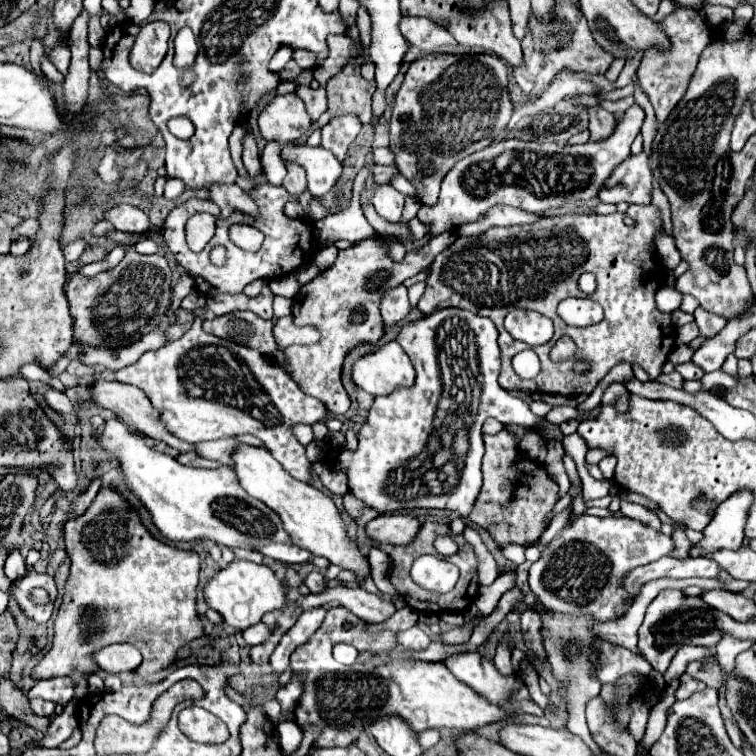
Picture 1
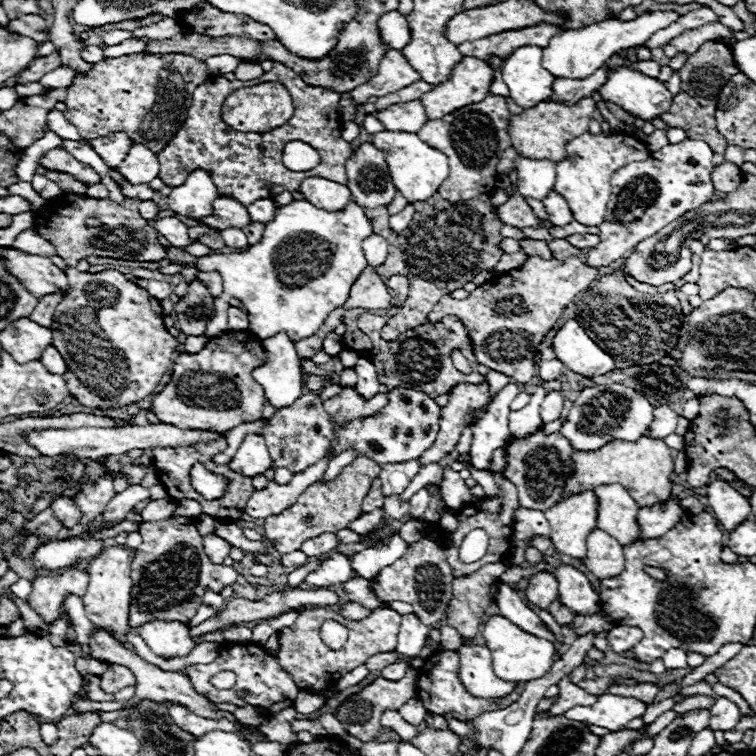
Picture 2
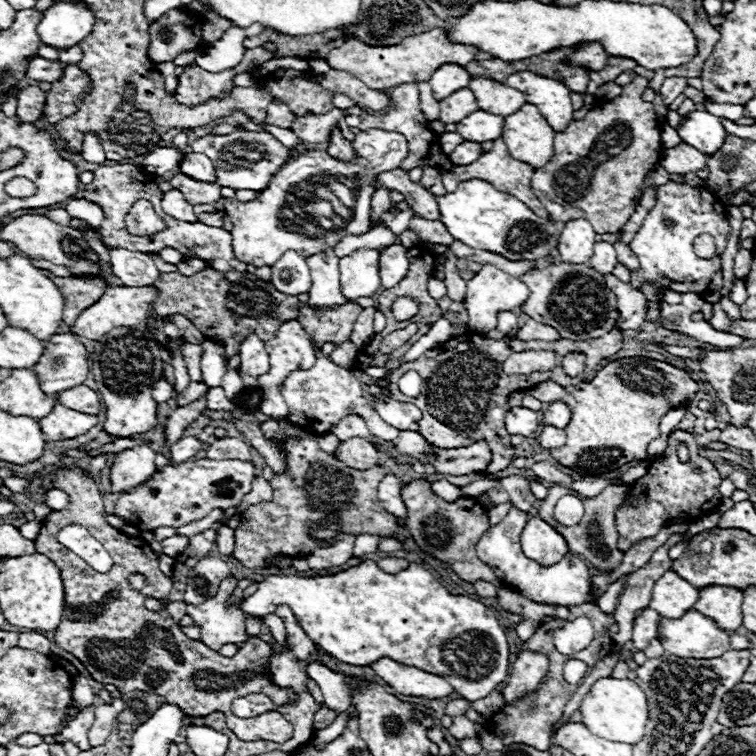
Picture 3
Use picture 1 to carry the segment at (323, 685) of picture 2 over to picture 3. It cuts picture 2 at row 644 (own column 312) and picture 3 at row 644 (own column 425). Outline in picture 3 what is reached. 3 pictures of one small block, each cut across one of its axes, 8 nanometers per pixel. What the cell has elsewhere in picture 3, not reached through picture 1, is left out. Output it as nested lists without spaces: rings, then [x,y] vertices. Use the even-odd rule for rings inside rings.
[[[58,466],[50,472],[50,482],[70,494],[70,504],[64,510],[52,512],[40,528],[36,538],[36,552],[52,558],[64,576],[66,610],[60,628],[54,632],[54,640],[60,648],[74,654],[90,672],[96,682],[114,684],[120,692],[144,690],[164,696],[168,702],[178,704],[188,716],[206,716],[214,710],[224,712],[228,728],[240,740],[270,740],[284,742],[292,738],[292,724],[276,710],[266,716],[234,718],[230,704],[238,696],[250,692],[264,692],[274,698],[274,704],[296,704],[296,692],[292,688],[276,688],[268,676],[268,660],[272,658],[272,646],[256,636],[250,636],[236,656],[224,658],[216,650],[210,650],[200,640],[190,640],[174,624],[166,610],[148,612],[144,600],[148,596],[166,598],[172,590],[172,580],[158,568],[158,556],[142,536],[128,536],[106,522],[106,510],[102,494],[96,482],[80,466]],[[68,524],[82,524],[100,544],[110,552],[114,566],[110,572],[100,574],[84,564],[68,548],[58,548],[56,534]],[[142,572],[148,578],[148,586],[140,592],[132,590],[128,576]]]

